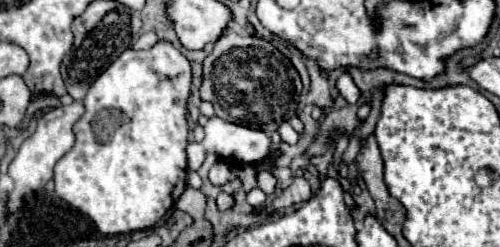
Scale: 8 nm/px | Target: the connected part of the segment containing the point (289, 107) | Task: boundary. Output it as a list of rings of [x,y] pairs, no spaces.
[[[227,28],[213,52],[203,62],[201,98],[211,102],[215,114],[227,122],[273,132],[281,122],[295,116],[299,74],[291,60],[271,42],[257,36],[241,36]]]

